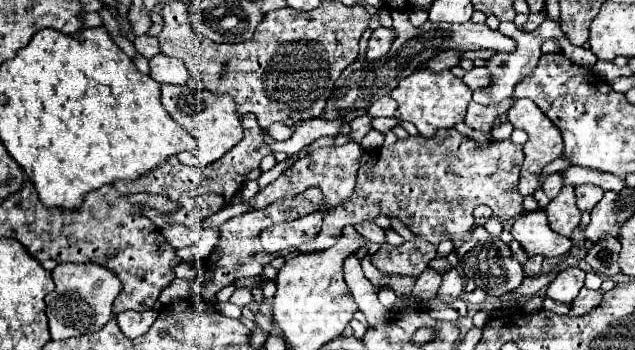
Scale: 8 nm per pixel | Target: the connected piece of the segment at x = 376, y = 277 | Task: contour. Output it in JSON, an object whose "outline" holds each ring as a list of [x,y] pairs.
{"outline":[[[370,255],[362,259],[362,269],[364,269],[364,273],[366,273],[366,279],[368,279],[376,289],[380,289],[380,271],[376,271],[376,267],[370,263]]]}

